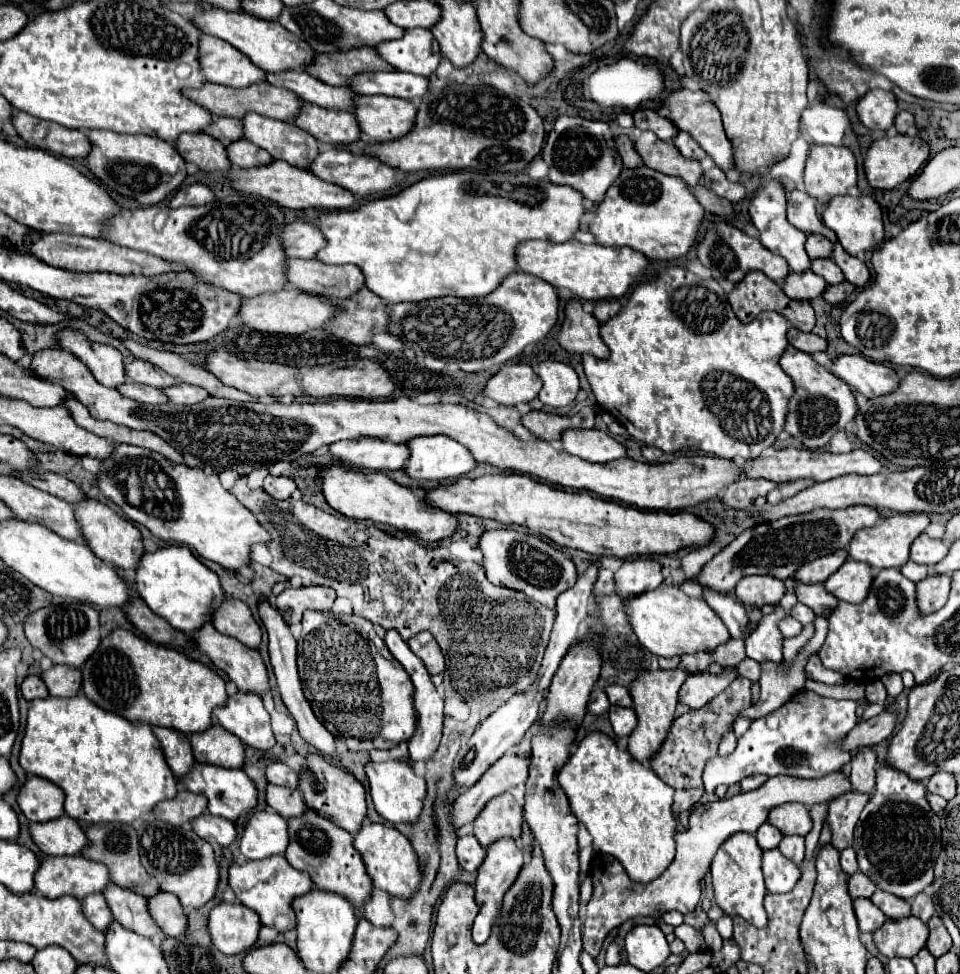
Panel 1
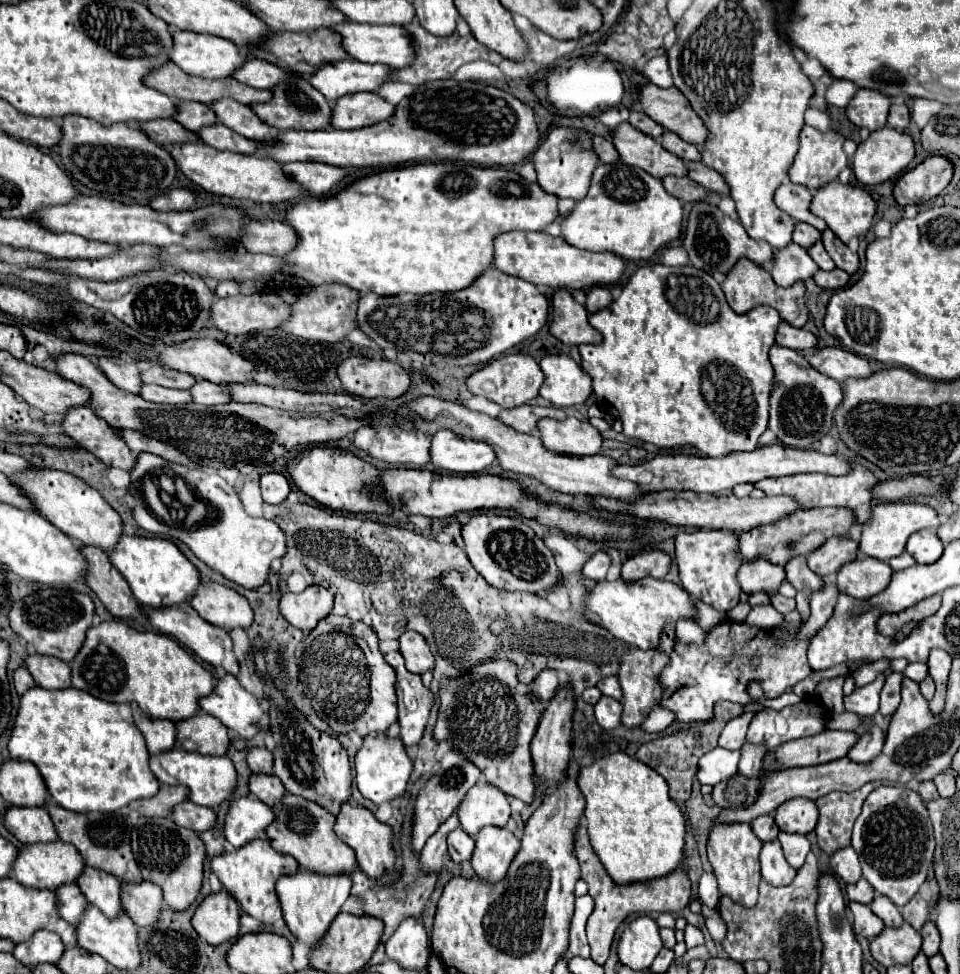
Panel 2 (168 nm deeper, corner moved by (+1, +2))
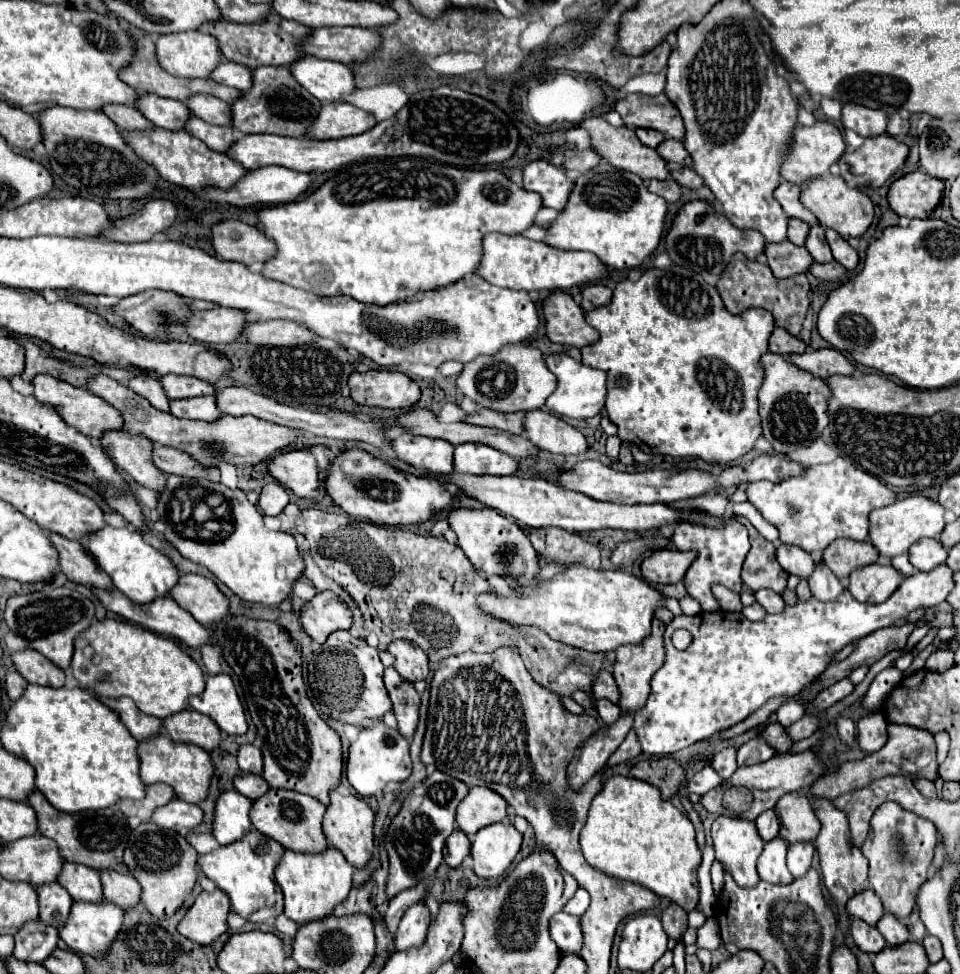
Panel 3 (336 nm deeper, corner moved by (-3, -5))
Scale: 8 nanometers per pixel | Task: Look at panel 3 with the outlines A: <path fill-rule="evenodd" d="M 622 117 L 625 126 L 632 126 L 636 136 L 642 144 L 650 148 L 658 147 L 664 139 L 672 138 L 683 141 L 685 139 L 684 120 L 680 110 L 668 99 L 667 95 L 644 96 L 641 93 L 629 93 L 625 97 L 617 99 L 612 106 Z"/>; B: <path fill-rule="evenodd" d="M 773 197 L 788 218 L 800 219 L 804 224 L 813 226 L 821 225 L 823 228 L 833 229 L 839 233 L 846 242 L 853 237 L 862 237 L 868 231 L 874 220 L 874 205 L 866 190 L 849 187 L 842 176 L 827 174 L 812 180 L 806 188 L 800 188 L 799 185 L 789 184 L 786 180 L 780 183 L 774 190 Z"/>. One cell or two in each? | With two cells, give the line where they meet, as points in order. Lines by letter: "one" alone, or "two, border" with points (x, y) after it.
A: two, border (634, 129), (636, 127), (652, 128), (661, 132), (666, 138)
B: two, border (801, 188), (801, 204), (821, 224)

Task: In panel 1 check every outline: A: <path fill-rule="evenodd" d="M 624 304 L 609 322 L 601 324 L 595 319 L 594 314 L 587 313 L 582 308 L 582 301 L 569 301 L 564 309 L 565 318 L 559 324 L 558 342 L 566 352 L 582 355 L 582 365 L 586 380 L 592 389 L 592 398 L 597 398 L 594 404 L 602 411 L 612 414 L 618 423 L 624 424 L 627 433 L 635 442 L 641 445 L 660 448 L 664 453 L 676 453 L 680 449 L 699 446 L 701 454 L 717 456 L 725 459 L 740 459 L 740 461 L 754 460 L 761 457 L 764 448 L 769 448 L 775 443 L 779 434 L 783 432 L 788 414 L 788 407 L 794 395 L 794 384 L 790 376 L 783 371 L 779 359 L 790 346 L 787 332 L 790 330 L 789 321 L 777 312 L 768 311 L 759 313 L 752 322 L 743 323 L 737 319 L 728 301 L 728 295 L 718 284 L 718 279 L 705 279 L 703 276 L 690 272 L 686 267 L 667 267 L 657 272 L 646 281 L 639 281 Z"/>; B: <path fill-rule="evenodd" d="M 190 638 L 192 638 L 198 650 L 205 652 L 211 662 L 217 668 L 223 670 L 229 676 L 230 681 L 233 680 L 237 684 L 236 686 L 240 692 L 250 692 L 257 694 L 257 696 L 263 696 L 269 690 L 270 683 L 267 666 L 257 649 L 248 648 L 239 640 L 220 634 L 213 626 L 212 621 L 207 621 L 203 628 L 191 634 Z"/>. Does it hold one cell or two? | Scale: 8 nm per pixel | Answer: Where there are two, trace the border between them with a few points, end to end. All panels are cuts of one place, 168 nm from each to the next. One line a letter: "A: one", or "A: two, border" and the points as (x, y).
A: two, border (601, 324), (599, 335), (608, 348), (608, 356), (600, 359), (591, 354), (582, 355)
B: one

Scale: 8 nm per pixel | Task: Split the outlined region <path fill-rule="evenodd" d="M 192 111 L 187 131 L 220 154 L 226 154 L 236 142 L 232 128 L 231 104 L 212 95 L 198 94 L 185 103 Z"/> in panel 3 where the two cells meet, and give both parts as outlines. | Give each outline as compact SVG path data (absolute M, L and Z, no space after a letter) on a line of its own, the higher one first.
M198 94L185 103L193 116L211 125L232 126L231 104L212 95Z
M195 116L187 121L187 131L220 154L226 154L236 142L236 130L232 126L211 125Z

